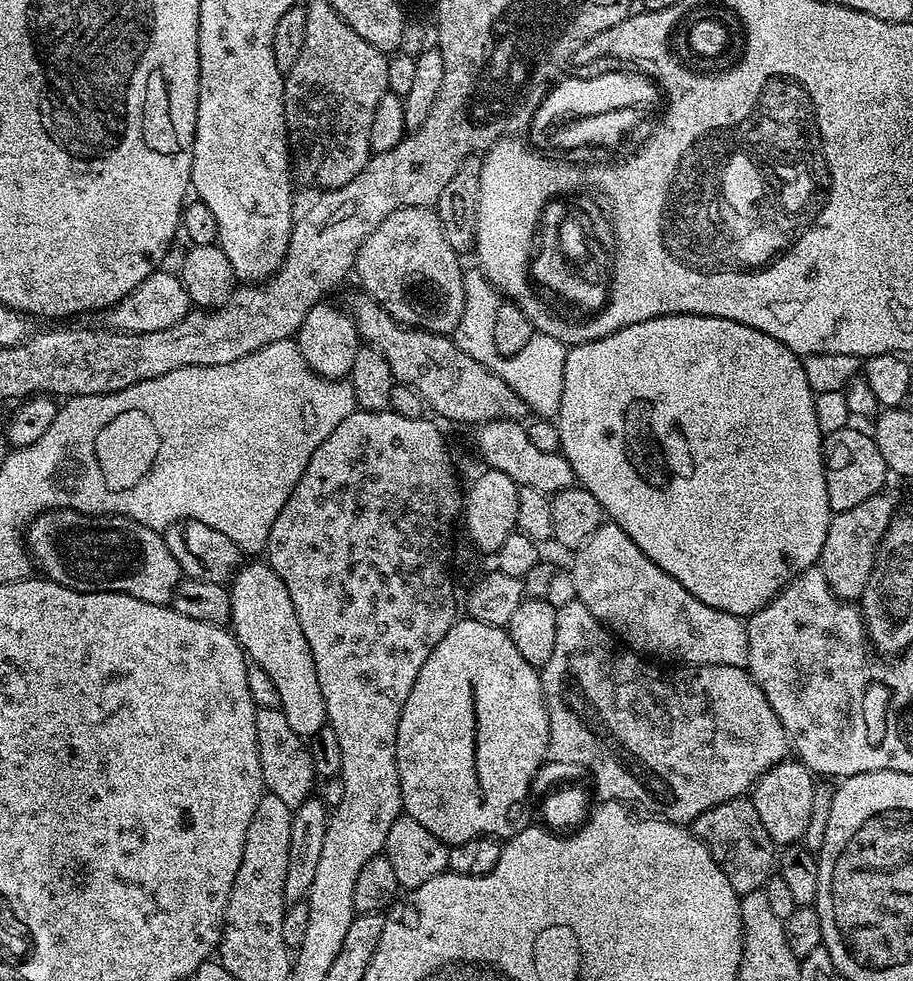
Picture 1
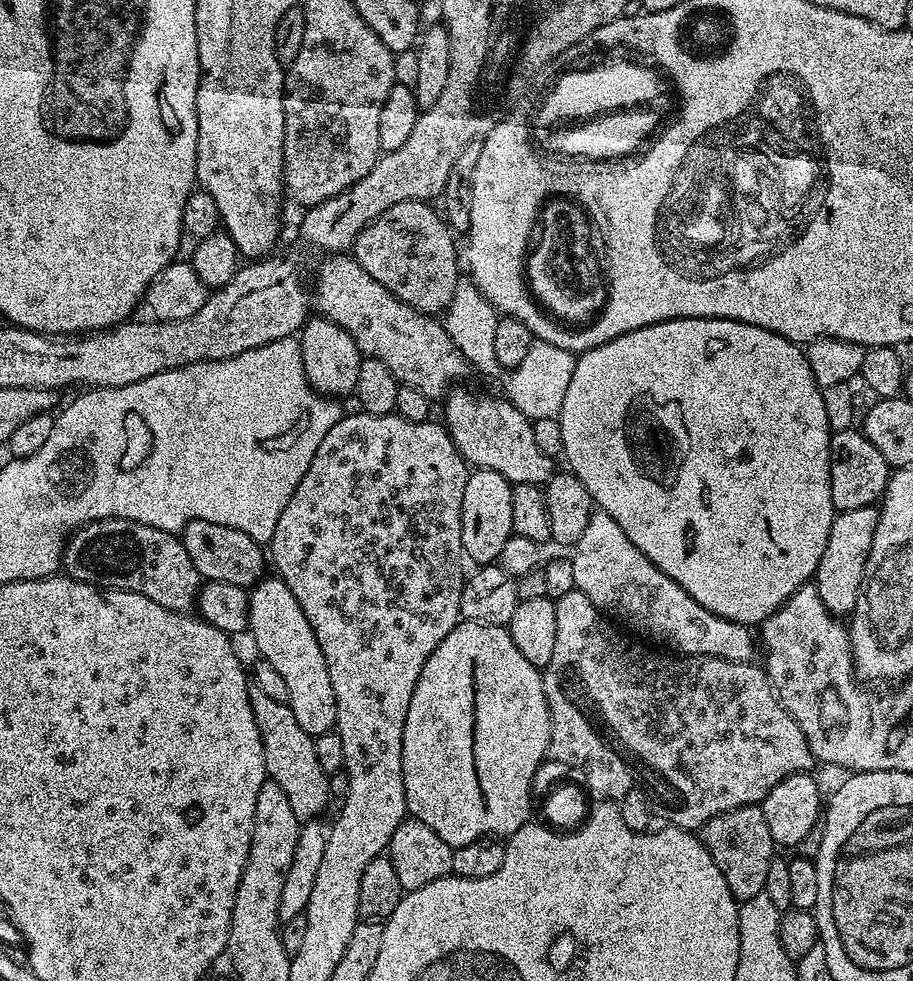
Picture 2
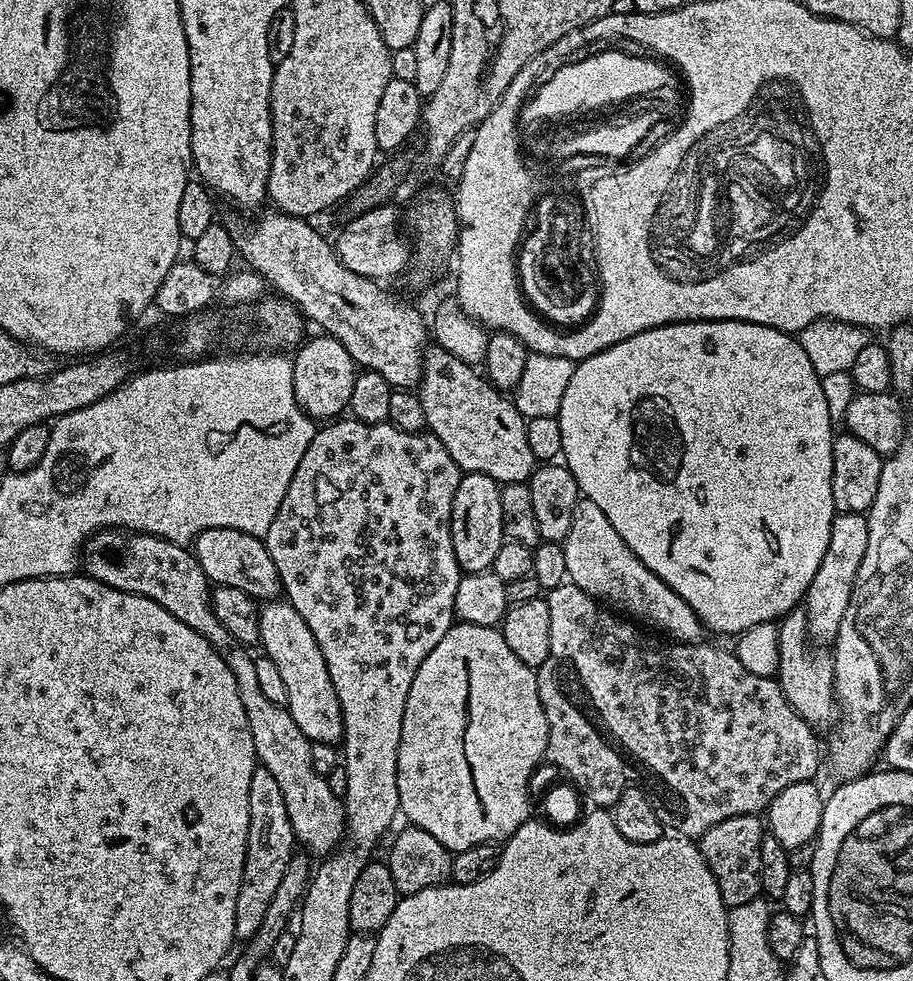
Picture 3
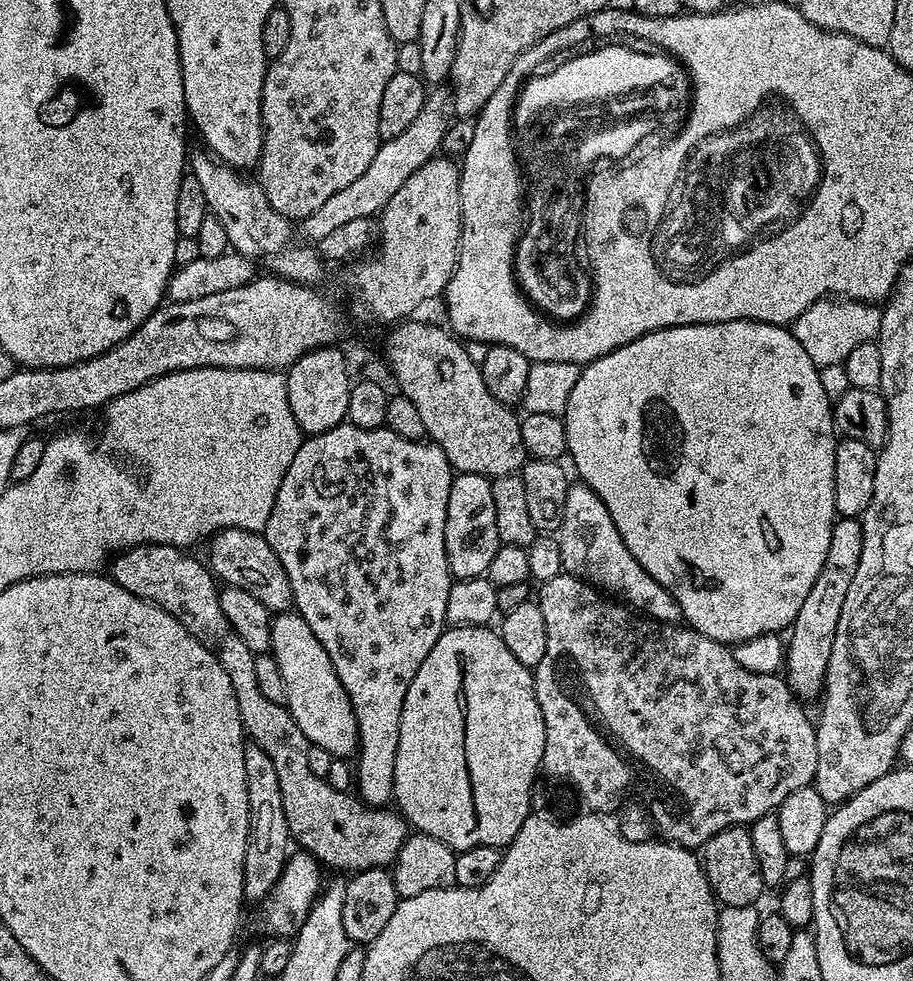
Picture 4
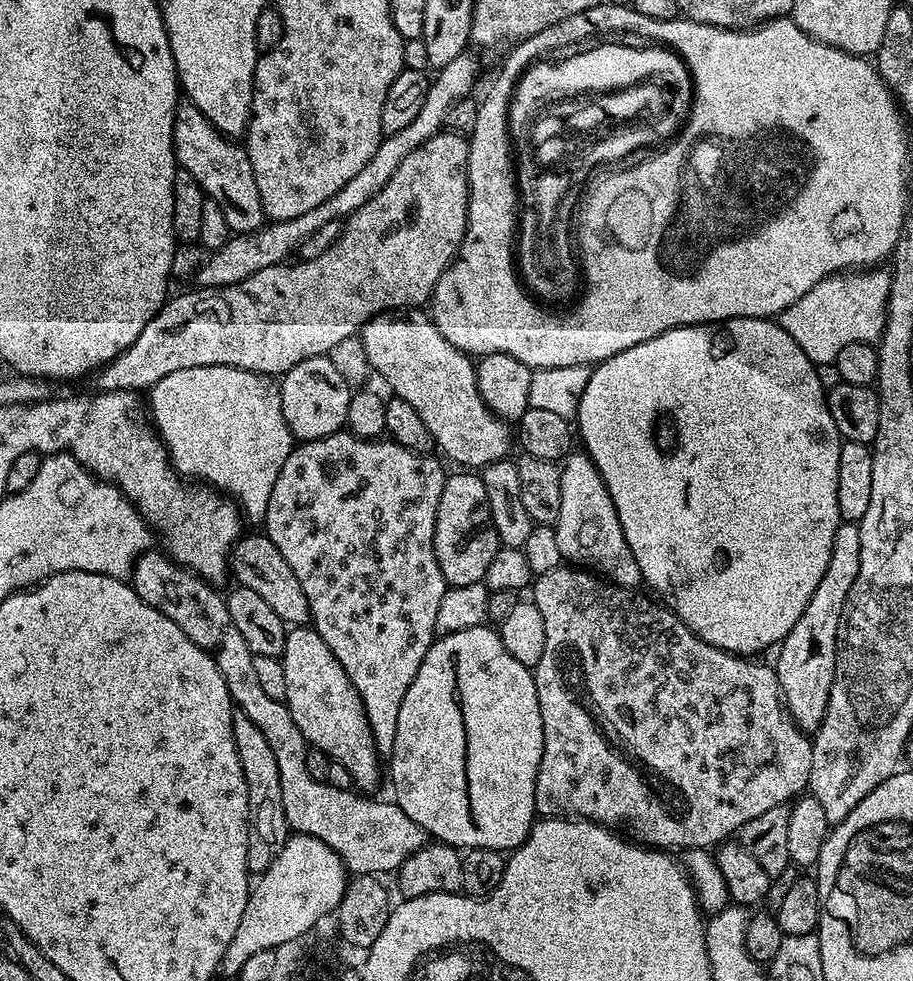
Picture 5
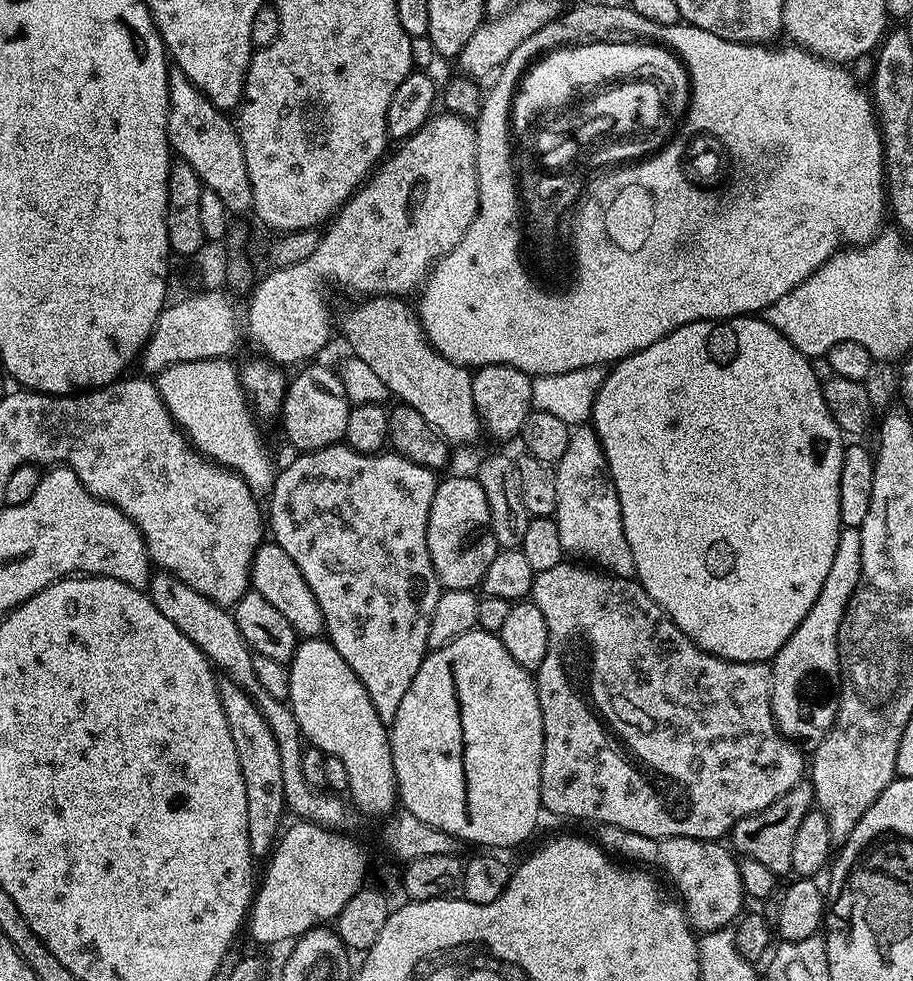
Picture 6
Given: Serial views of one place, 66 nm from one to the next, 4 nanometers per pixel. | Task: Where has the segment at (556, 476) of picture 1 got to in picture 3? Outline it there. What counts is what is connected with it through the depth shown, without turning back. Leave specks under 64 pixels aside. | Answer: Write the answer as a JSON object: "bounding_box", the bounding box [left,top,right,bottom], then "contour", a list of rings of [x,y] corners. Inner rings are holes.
{"bounding_box":[418,346,538,486],"contour":[[[439,346],[425,351],[418,395],[422,410],[426,413],[427,431],[436,436],[438,442],[446,446],[446,450],[450,450],[450,458],[454,458],[461,473],[486,474],[501,486],[523,484],[531,478],[532,472],[538,467],[538,461],[534,458],[534,450],[530,450],[530,442],[526,442],[524,415],[517,410],[509,397],[508,400],[504,397],[507,395],[501,389],[494,387],[473,365],[462,362],[462,358],[456,358],[454,354]]]}

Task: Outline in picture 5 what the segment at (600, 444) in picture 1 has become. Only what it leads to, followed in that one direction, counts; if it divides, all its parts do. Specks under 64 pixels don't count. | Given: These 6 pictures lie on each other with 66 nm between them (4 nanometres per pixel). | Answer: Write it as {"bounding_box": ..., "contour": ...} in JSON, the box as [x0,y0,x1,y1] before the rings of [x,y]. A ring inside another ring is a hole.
{"bounding_box":[574,316,842,658],"contour":[[[739,316],[733,320],[722,320],[715,324],[690,324],[687,328],[671,328],[646,342],[638,342],[638,346],[630,346],[630,350],[622,350],[622,354],[614,354],[609,360],[604,360],[592,368],[590,382],[586,382],[586,390],[582,390],[582,398],[578,402],[578,410],[574,417],[575,427],[578,429],[578,440],[582,443],[583,451],[592,459],[592,465],[600,472],[606,482],[606,490],[614,502],[614,510],[618,510],[618,522],[622,526],[622,534],[626,534],[626,542],[630,546],[630,554],[634,554],[634,562],[638,562],[641,581],[649,584],[655,595],[669,608],[678,619],[688,627],[694,635],[702,638],[702,642],[710,642],[710,646],[718,646],[727,652],[734,652],[745,658],[755,657],[755,652],[764,652],[767,648],[775,649],[780,641],[790,634],[794,622],[802,618],[802,610],[806,610],[806,602],[818,590],[818,582],[822,582],[822,574],[826,574],[826,566],[830,563],[830,550],[834,546],[834,530],[840,525],[840,511],[838,510],[838,454],[842,437],[838,426],[834,426],[834,418],[830,418],[826,389],[818,380],[816,365],[806,354],[802,354],[802,346],[790,338],[786,330],[775,319],[763,316]]]}

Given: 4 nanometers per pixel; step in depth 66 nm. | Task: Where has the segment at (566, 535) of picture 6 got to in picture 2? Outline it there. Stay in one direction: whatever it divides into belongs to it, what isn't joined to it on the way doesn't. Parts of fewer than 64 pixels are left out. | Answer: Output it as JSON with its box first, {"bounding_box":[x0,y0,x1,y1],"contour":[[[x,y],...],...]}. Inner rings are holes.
{"bounding_box":[570,511,754,663],"contour":[[[593,511],[592,517],[586,522],[586,528],[582,530],[581,537],[571,545],[570,559],[574,566],[575,591],[586,594],[586,598],[590,598],[590,602],[594,602],[596,608],[615,618],[625,629],[633,628],[628,630],[637,637],[645,636],[640,637],[645,641],[658,640],[670,646],[671,651],[681,655],[720,657],[726,661],[744,663],[753,659],[754,636],[753,633],[752,636],[748,633],[751,631],[745,625],[735,624],[726,618],[718,618],[710,614],[706,606],[698,606],[698,602],[694,602],[694,598],[690,598],[690,594],[686,594],[686,590],[678,586],[678,582],[662,574],[662,570],[658,570],[658,566],[654,566],[654,562],[650,562],[650,558],[642,554],[642,550],[638,550],[634,542],[626,538],[622,526],[618,526],[618,522],[614,522],[614,518],[610,518],[604,512]]]}

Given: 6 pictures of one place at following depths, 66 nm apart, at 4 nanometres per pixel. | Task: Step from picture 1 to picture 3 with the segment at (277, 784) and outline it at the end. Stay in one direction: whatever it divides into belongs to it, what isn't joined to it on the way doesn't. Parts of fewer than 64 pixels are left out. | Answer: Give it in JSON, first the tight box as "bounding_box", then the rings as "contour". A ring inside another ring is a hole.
{"bounding_box":[226,646,346,853],"contour":[[[232,646],[226,652],[226,659],[230,670],[236,675],[238,698],[242,698],[242,706],[246,706],[246,722],[250,722],[250,734],[254,738],[259,767],[274,774],[282,790],[282,799],[286,801],[286,814],[290,814],[290,826],[297,841],[301,845],[305,844],[309,853],[330,853],[339,848],[346,831],[343,799],[335,797],[327,779],[314,770],[310,762],[310,746],[313,741],[308,740],[302,730],[298,730],[298,722],[294,722],[287,707],[270,702],[270,698],[262,694],[254,671],[254,659],[244,652],[247,651],[243,647]]]}

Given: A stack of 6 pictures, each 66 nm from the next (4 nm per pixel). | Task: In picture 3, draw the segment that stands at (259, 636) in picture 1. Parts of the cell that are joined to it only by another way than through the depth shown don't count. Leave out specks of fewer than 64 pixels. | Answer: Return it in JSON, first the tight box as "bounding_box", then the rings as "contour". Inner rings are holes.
{"bounding_box":[259,598,344,744],"contour":[[[276,598],[260,608],[259,647],[263,655],[278,666],[278,674],[282,674],[286,682],[286,707],[294,722],[298,722],[298,730],[317,744],[336,744],[343,737],[344,723],[338,694],[334,694],[334,682],[330,682],[326,670],[326,658],[322,658],[322,650],[314,634],[310,634],[310,626],[306,626],[302,614],[298,614],[287,599]]]}

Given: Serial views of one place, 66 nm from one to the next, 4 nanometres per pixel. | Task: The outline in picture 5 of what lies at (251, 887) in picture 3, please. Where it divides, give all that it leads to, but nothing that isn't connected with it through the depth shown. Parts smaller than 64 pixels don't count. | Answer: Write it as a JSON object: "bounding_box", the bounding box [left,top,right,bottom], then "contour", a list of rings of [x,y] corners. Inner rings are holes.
{"bounding_box":[232,710,290,874],"contour":[[[239,710],[233,711],[232,725],[234,746],[238,746],[238,762],[242,762],[248,795],[248,871],[259,874],[268,869],[274,858],[278,858],[278,850],[282,850],[290,835],[286,814],[282,810],[282,782],[278,778],[274,750],[270,750],[270,742],[266,742],[258,726],[254,726],[254,722]]]}

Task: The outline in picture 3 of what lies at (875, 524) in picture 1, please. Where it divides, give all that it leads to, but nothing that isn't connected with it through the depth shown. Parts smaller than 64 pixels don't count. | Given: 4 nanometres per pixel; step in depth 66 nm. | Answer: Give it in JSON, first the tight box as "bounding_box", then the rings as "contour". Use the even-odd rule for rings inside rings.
{"bounding_box":[806,512,868,645],"contour":[[[842,512],[834,518],[830,526],[830,546],[826,546],[822,566],[818,566],[818,574],[814,574],[806,597],[806,636],[813,645],[835,645],[838,626],[842,626],[842,614],[846,614],[846,606],[850,606],[858,566],[866,554],[867,537],[868,517],[865,513]]]}

